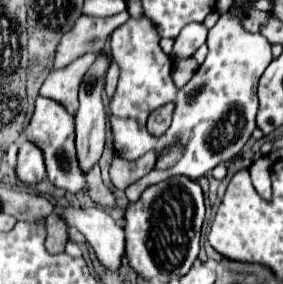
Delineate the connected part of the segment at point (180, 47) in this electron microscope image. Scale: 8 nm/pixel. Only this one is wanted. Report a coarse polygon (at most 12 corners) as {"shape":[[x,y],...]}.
{"shape":[[188,24],[174,40],[170,58],[194,56],[206,42],[204,24]]}

